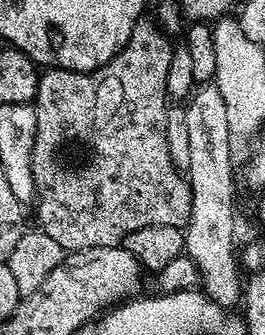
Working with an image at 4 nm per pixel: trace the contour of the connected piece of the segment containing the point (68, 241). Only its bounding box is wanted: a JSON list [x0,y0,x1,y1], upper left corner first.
[32,17,192,253]

